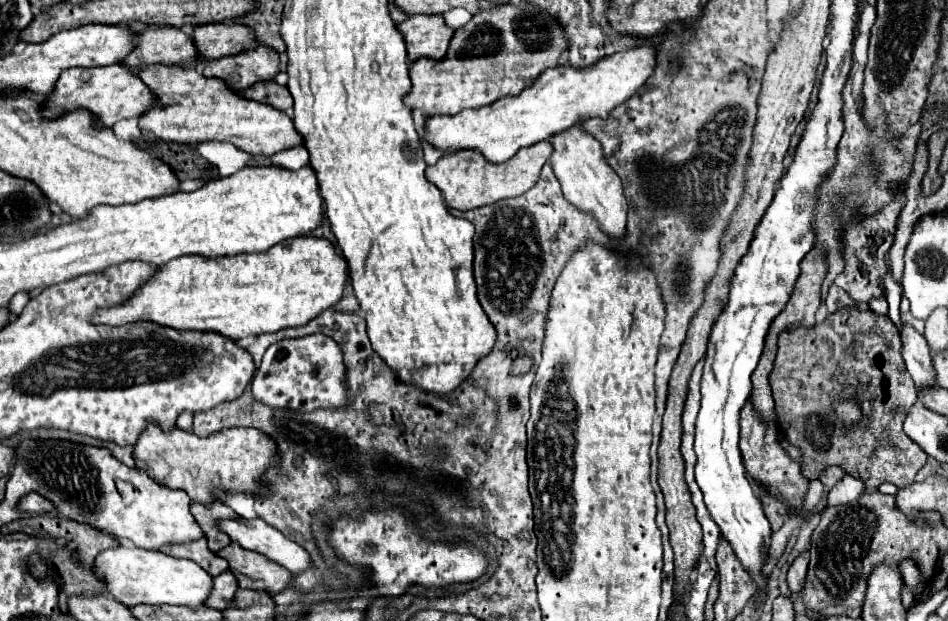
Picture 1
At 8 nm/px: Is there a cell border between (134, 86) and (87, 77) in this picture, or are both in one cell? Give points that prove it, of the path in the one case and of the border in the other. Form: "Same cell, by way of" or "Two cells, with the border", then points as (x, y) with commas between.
Same cell, by way of (118, 81), (91, 71)

